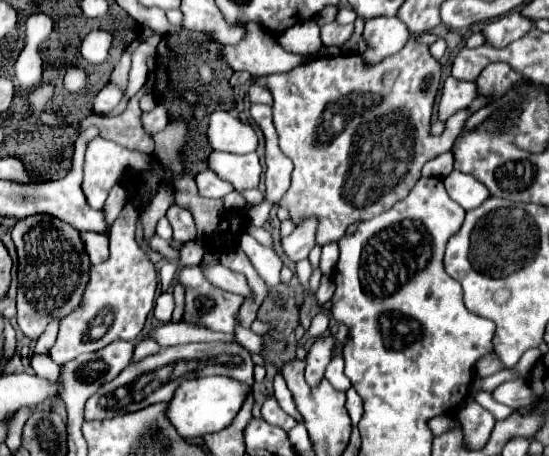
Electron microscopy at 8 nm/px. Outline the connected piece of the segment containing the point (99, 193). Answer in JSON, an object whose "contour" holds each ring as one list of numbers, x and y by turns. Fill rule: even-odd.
{"contour":[[98,136,94,138,87,146,85,152,84,162,84,174,83,182,81,184,81,190,89,202,91,208,95,210,103,210,105,206,105,200,107,200,107,194,109,190,119,182,121,174,125,168,135,168,135,170,147,170,151,166,151,154,143,154,143,152,133,152,133,150,127,150,115,142,108,142,105,139],[117,148,117,152,115,152]]}

